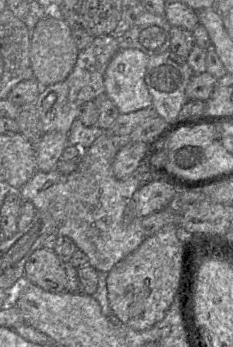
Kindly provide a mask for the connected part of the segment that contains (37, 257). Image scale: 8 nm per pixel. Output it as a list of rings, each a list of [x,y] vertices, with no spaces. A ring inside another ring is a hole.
[[[36,249],[25,264],[25,277],[38,287],[53,293],[67,292],[64,262],[54,250]]]

